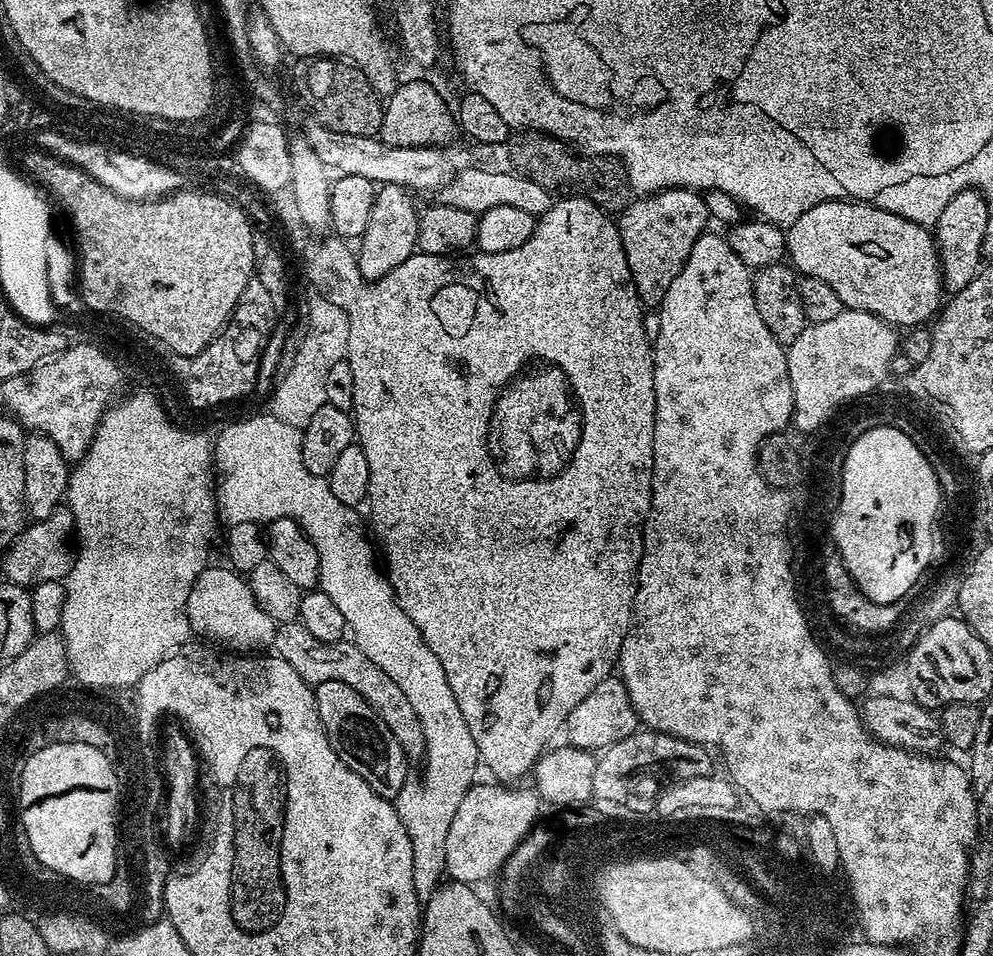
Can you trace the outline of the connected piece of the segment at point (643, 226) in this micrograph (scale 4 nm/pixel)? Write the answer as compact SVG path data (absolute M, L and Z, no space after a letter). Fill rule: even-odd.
M664 188L658 194L633 201L619 213L622 250L626 250L626 262L641 305L660 305L666 290L670 290L670 282L682 274L694 242L704 235L709 224L704 197L691 188Z

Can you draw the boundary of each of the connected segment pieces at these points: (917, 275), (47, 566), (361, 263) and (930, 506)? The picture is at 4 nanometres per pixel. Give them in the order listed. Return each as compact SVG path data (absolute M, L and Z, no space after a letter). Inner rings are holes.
M843 199L827 200L818 206L810 206L802 218L787 225L786 256L800 276L819 278L826 282L826 286L838 294L845 309L876 315L900 330L927 325L942 307L940 254L936 251L933 233L925 225L915 224L912 220L890 214L872 204Z
M61 506L48 520L37 520L29 523L20 537L3 553L4 572L13 584L31 586L50 582L63 581L72 569L74 559L74 537L76 536L76 520L67 507Z
M385 184L377 191L374 198L374 210L370 210L370 226L366 226L363 236L358 241L358 251L354 256L354 264L359 275L371 282L390 274L394 266L402 266L406 258L417 251L418 222L420 212L411 200L409 189L397 184ZM360 267L360 268L359 268Z
M881 426L878 428L871 428L871 427L865 427L864 432L861 436L855 437L851 441L851 444L848 447L848 453L846 454L845 458L845 464L844 469L841 472L841 496L840 496L840 504L839 509L835 513L834 521L832 524L832 536L831 539L834 541L834 545L836 548L836 551L839 553L840 558L842 562L845 564L845 570L848 572L850 578L853 580L853 582L856 584L856 588L861 592L862 595L864 595L866 598L872 600L874 603L880 603L880 604L886 604L886 603L893 603L895 600L903 600L905 597L908 596L907 592L911 590L912 587L915 586L916 583L919 582L920 579L925 575L924 571L922 570L922 565L924 564L924 559L926 559L926 554L930 551L927 544L928 542L928 536L930 532L934 531L936 528L936 520L938 524L938 517L941 515L942 512L942 505L941 505L941 483L938 479L938 477L935 474L935 471L932 469L932 466L930 462L927 461L927 458L923 456L922 450L918 448L912 441L912 438L907 437L906 434L902 432L900 429L893 428L891 426Z

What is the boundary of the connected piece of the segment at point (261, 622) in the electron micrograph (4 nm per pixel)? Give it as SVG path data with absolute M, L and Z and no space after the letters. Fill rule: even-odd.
M223 566L224 568L212 567L205 567L204 571L198 574L198 578L190 590L187 614L191 631L195 635L197 632L198 635L205 636L208 639L205 641L211 642L213 645L223 646L225 649L235 650L240 654L267 649L264 647L267 644L269 647L276 639L277 621L272 620L270 614L266 614L266 610L262 610L262 606L258 606L258 602L252 593L252 588L241 573L228 566Z

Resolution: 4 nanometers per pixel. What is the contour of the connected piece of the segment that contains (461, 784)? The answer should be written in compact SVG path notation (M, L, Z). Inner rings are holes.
M265 414L236 420L226 425L216 440L214 436L218 520L224 526L242 522L264 526L278 518L298 521L318 550L319 591L330 594L344 616L351 639L366 658L396 682L410 700L425 740L424 773L417 780L415 777L406 781L394 803L414 850L416 897L426 902L445 879L445 847L450 822L468 788L477 779L480 751L470 734L470 726L466 726L466 718L462 718L454 690L450 690L450 682L446 682L442 662L438 662L434 650L426 646L420 631L406 618L396 601L392 583L378 563L365 521L363 524L356 513L359 511L353 505L338 502L327 479L310 474L310 470L304 468L300 453L303 437L301 429Z

